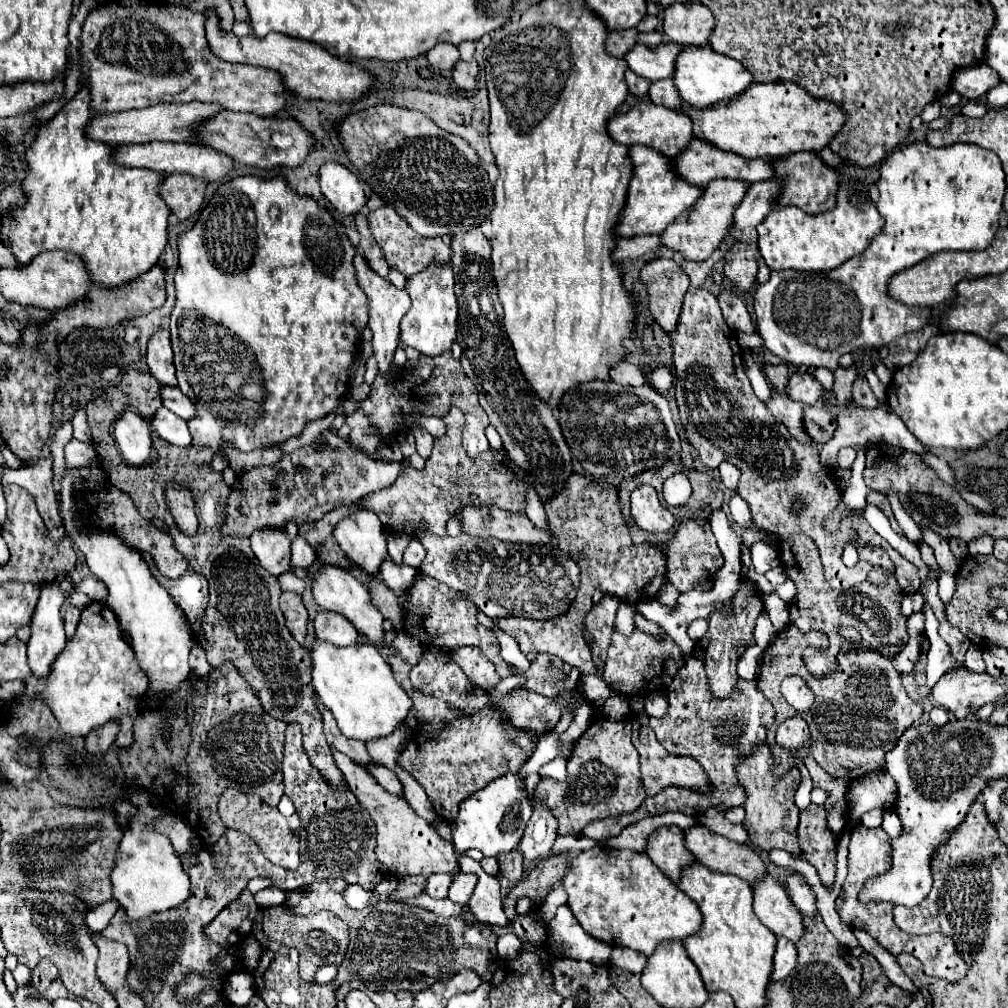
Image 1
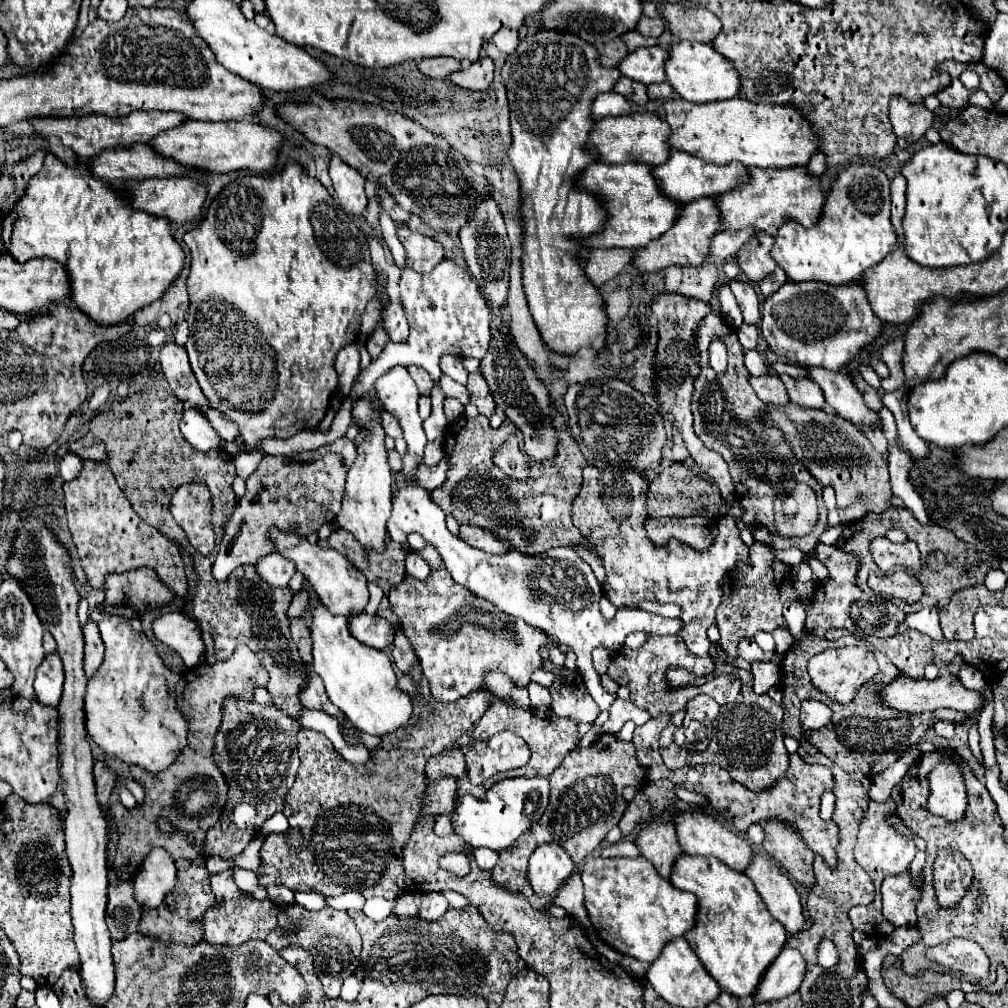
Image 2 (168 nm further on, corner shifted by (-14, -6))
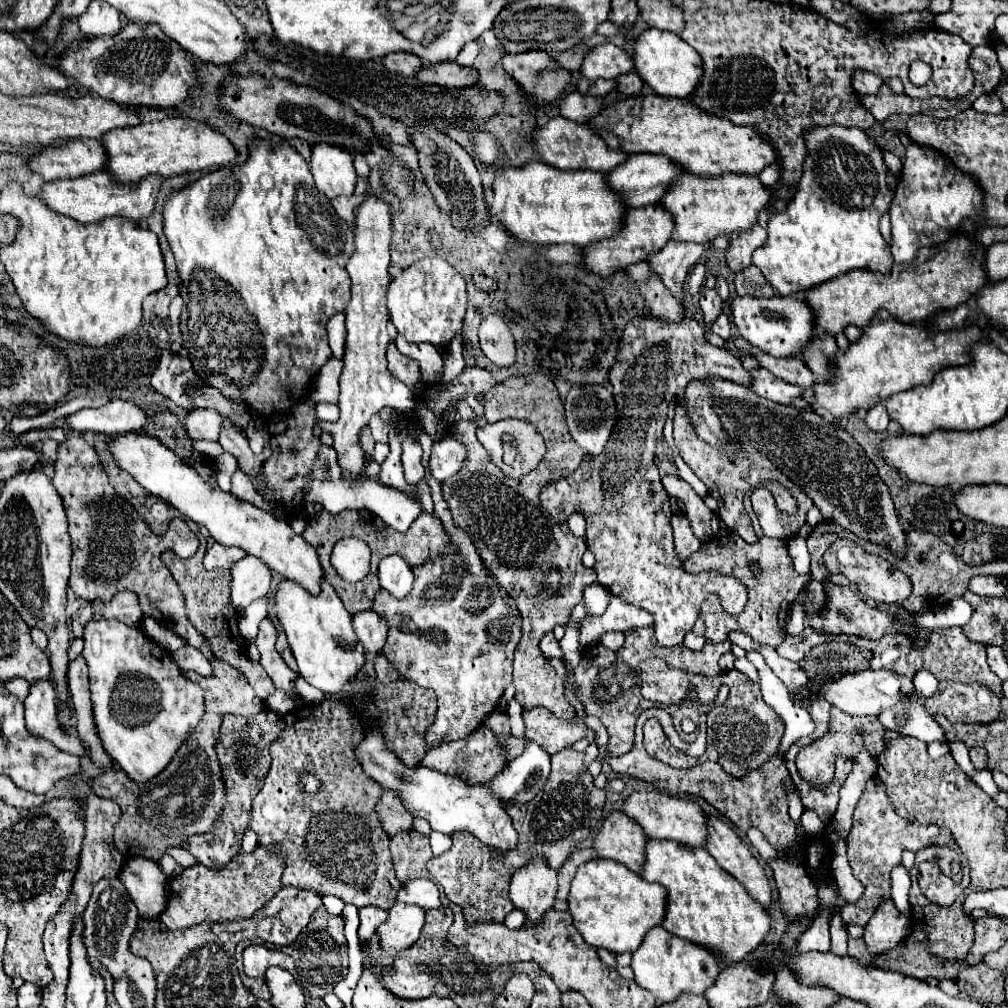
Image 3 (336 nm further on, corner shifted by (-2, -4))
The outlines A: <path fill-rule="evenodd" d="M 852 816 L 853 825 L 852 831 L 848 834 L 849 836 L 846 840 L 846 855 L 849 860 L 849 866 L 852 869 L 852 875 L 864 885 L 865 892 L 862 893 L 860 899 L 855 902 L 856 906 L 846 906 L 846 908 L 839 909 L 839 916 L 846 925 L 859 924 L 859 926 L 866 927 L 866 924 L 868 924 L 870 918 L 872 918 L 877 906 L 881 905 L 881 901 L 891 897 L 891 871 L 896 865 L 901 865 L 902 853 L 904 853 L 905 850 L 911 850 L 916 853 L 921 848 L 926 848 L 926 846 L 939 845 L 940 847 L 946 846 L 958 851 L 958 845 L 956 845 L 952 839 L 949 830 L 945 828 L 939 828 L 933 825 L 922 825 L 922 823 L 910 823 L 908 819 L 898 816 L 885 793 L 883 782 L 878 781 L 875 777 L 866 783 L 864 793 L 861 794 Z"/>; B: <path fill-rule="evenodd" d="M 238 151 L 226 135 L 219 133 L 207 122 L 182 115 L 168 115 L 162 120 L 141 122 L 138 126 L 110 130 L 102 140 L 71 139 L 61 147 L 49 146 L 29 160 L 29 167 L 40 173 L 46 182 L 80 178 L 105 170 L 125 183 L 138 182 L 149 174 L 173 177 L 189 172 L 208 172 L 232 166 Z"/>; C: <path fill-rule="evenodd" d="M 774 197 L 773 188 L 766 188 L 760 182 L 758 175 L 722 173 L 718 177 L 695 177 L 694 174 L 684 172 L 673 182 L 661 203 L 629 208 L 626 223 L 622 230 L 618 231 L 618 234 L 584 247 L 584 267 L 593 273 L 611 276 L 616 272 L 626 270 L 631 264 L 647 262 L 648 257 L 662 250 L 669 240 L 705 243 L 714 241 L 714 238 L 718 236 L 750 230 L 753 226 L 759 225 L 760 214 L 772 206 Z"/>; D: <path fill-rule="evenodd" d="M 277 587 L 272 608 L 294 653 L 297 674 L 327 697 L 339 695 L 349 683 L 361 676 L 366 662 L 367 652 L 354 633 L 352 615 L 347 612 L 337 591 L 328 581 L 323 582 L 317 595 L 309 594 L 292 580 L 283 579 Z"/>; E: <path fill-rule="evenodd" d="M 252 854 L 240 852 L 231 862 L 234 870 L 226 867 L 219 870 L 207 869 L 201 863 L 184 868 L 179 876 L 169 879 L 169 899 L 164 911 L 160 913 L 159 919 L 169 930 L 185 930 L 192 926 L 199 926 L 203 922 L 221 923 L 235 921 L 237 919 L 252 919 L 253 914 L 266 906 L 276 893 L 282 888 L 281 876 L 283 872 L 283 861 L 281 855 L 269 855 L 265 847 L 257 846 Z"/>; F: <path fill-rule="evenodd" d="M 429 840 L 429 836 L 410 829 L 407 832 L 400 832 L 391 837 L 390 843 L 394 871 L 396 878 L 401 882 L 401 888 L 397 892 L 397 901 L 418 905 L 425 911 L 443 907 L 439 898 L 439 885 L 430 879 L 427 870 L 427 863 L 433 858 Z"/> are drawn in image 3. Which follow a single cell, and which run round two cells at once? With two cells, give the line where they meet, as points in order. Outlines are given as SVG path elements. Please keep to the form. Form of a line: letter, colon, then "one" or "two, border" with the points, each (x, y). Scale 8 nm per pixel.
A: one
B: two, border (100, 141), (103, 143), (108, 156), (107, 170)
C: two, border (661, 202), (673, 215), (674, 229), (671, 235), (673, 238)
D: one
E: one
F: two, border (429, 878), (420, 877), (401, 885)

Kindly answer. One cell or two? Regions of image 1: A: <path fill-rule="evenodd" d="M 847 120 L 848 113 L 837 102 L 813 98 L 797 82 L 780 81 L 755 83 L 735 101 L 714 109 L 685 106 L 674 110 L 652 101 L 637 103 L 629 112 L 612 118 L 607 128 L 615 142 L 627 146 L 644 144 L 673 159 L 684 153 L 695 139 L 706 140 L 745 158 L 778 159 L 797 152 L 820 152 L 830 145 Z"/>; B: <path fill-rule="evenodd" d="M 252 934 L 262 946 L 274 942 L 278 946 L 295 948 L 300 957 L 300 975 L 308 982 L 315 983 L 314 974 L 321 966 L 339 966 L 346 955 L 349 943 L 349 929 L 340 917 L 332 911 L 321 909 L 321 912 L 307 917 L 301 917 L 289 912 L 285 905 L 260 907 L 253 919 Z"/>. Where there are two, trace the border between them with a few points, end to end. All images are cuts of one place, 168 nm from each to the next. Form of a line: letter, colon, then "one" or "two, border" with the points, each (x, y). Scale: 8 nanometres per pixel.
A: two, border (680, 110), (691, 119), (695, 138)
B: one

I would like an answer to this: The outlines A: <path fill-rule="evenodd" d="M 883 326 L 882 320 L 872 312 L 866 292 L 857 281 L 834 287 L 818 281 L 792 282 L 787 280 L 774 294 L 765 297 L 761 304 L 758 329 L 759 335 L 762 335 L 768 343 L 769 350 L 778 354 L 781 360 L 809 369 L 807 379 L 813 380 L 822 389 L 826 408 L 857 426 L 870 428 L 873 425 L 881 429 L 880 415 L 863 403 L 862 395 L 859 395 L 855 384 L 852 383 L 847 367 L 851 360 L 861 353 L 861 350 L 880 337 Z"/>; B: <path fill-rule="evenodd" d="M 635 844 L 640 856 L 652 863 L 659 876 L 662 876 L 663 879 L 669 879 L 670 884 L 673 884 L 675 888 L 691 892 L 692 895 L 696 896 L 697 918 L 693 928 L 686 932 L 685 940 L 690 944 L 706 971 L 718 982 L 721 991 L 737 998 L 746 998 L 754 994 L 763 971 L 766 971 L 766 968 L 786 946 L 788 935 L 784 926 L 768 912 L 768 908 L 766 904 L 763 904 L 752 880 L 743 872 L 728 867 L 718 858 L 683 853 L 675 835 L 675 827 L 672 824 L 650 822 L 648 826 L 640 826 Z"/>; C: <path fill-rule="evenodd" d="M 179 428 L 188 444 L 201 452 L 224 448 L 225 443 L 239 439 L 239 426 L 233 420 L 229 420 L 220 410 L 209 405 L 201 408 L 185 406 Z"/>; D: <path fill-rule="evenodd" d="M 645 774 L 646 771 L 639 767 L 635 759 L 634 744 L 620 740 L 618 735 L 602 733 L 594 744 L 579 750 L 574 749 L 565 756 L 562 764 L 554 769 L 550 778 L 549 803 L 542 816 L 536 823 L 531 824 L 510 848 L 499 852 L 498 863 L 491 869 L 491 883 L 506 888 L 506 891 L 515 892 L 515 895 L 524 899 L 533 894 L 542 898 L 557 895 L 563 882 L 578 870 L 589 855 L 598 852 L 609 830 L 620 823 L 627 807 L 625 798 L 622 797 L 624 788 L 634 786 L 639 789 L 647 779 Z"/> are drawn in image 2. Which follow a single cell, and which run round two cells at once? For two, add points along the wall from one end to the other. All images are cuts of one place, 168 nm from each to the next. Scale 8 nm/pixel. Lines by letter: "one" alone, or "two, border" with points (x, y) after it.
A: two, border (809, 369), (812, 366), (826, 367), (833, 371), (842, 368), (846, 369)
B: two, border (682, 853), (673, 862), (669, 878)
C: two, border (200, 408), (205, 418), (225, 442)
D: two, border (578, 866), (557, 843), (542, 843), (529, 856), (526, 865), (526, 881), (533, 893)

